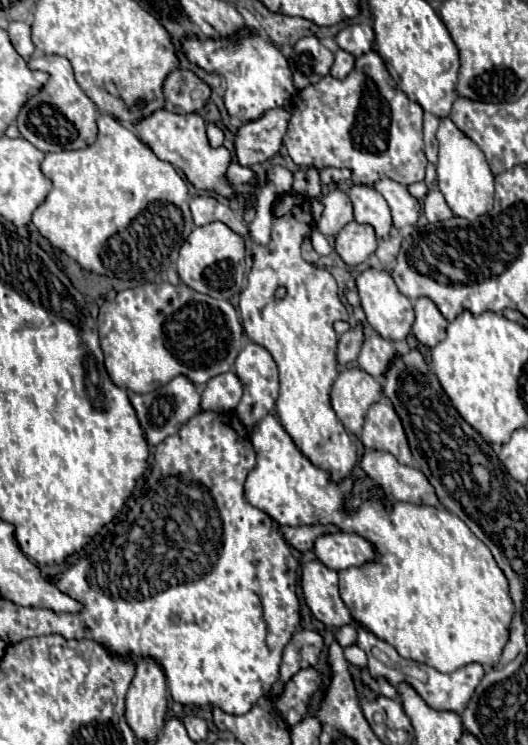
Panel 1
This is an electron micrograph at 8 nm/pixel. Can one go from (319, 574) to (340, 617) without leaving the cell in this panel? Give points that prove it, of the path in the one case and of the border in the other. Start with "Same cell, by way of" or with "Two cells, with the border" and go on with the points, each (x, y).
Same cell, by way of (316, 600), (330, 613), (336, 620)

